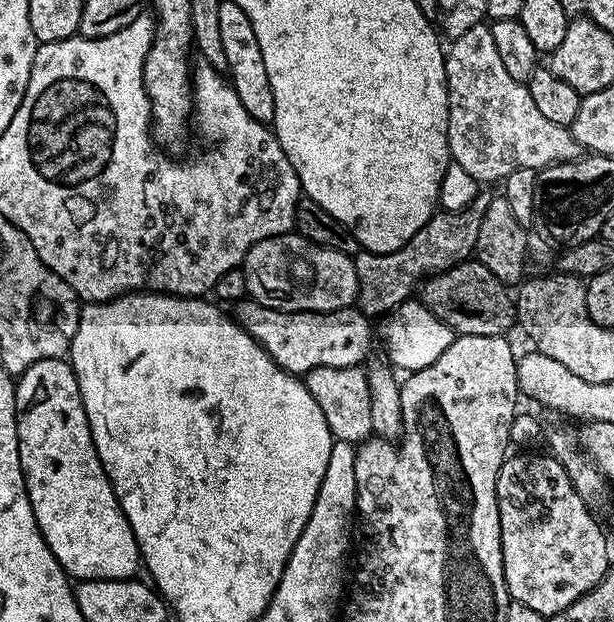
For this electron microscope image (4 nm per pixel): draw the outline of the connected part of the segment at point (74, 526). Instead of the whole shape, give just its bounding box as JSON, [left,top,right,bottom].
[16,358,140,579]

